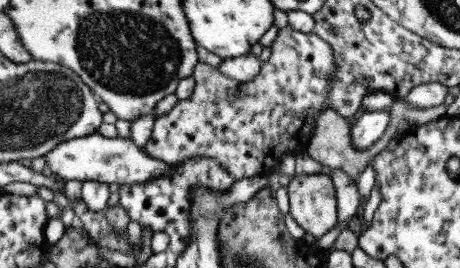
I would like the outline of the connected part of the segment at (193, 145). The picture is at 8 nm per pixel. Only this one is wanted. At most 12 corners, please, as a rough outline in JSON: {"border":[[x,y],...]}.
{"border":[[279,29],[246,83],[196,64],[144,151],[234,181],[306,147],[332,47]]}

